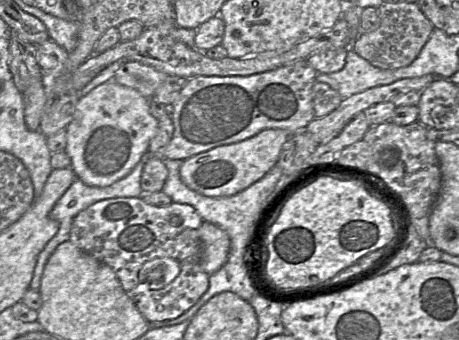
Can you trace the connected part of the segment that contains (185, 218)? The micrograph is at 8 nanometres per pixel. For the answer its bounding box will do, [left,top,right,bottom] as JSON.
[69,197,210,324]

